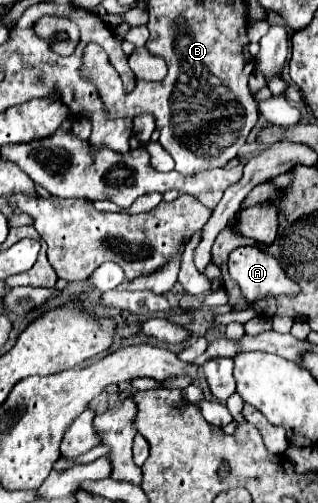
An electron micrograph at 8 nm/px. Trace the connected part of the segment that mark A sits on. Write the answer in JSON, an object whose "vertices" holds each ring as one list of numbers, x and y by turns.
{"vertices":[[237,247,237,249,233,249,229,253,227,267,229,267,231,279,239,285,241,295,247,299,249,305,255,303,255,301,259,301,259,299,263,299,263,297,267,297,267,295,271,295,271,297,279,297,279,295,295,297,295,295,301,293,299,283,293,281,293,279,289,279,283,273,283,269,277,263,277,259,271,253,267,253,267,251,259,249,259,247]]}

